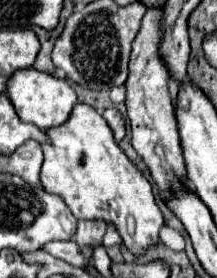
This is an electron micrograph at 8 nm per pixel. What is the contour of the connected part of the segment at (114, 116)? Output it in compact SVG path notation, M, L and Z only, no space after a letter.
M107 108L107 110L103 112L103 118L105 118L105 122L109 124L109 128L113 130L115 140L119 142L119 140L125 136L125 118L123 118L123 114L121 114L119 110L115 110L115 108Z

